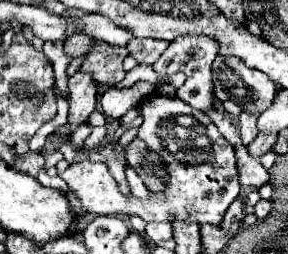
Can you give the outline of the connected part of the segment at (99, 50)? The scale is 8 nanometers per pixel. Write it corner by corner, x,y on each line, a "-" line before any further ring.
99,42
89,50
79,70
89,72
99,86
113,86
121,82
125,76
125,70
123,70
125,56
127,56
127,48

